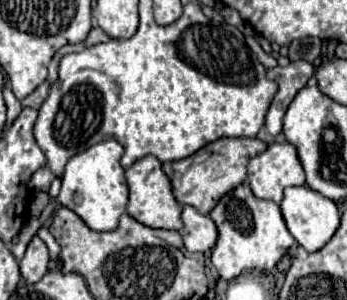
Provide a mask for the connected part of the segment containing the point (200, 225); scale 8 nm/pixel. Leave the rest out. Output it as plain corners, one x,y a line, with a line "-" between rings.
183,207
183,243
187,251
209,251
217,243
217,225
209,215
199,213
195,207

